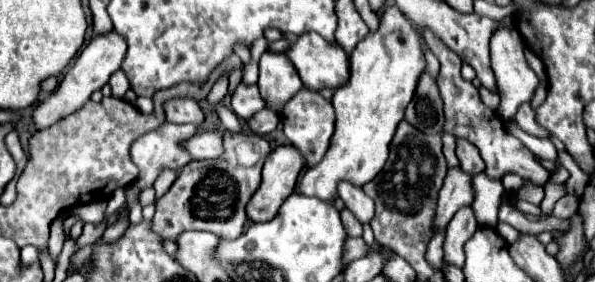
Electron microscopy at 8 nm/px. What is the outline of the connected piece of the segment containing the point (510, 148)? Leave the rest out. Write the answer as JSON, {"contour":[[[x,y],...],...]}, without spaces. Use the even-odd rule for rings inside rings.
{"contour":[[[423,29],[423,37],[425,37],[431,53],[441,63],[441,73],[437,77],[437,85],[439,85],[439,91],[443,97],[443,109],[445,109],[443,129],[453,133],[455,137],[463,137],[463,139],[471,141],[479,149],[481,159],[487,165],[489,177],[501,179],[505,173],[517,173],[523,179],[531,179],[537,185],[545,185],[549,171],[541,165],[541,161],[521,141],[517,141],[513,135],[507,135],[503,121],[497,119],[495,111],[491,111],[483,105],[475,85],[461,77],[461,63],[463,61],[459,59],[459,55],[455,51],[451,51],[441,39],[437,39],[429,29]]]}

